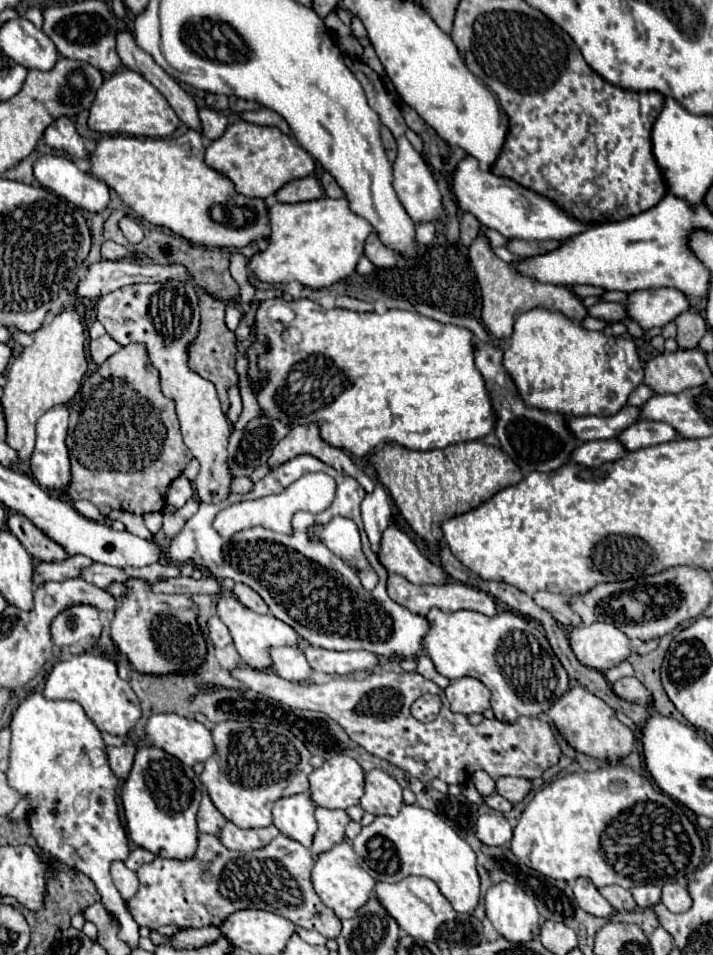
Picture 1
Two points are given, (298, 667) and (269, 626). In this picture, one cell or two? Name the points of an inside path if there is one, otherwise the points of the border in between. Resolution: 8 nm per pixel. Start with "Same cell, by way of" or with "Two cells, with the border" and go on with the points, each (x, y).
Two cells, with the border (272, 670), (272, 659), (270, 658), (269, 651), (273, 647), (301, 645)

